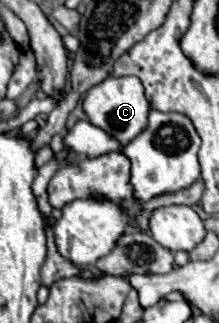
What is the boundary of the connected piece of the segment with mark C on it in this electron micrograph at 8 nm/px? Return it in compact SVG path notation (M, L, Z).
M110 76L102 80L100 84L92 86L84 100L82 100L82 110L94 126L102 128L106 134L118 140L118 144L124 148L130 140L134 140L146 126L148 126L148 112L150 104L144 96L144 86L136 76Z

